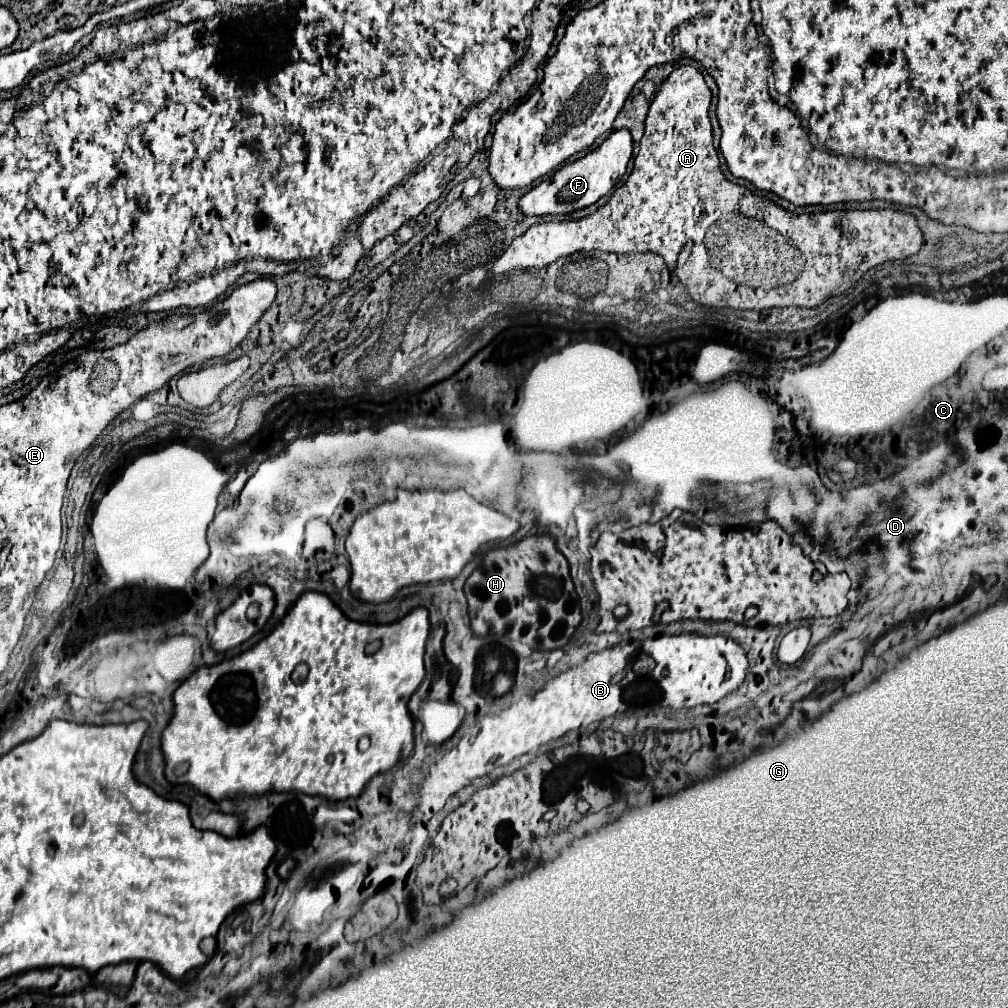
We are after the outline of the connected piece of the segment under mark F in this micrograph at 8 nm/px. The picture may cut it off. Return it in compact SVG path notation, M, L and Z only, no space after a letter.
M628 128L614 130L602 144L600 148L592 150L584 158L562 166L554 176L542 180L538 186L534 186L528 194L520 198L520 210L526 216L560 216L560 214L570 214L580 208L588 208L594 202L598 202L602 196L606 196L616 182L624 176L626 166L632 158L634 150L634 140Z

